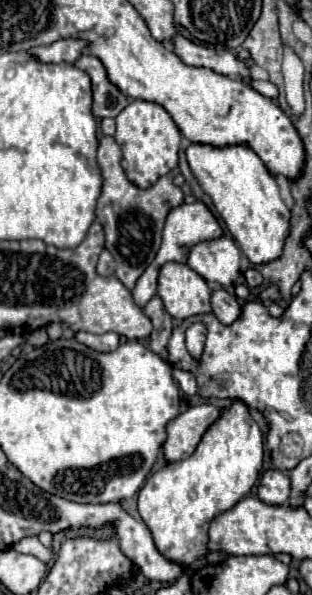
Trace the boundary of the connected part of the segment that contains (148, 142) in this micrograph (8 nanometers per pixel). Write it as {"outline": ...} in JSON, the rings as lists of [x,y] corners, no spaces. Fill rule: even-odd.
{"outline":[[[130,100],[130,106],[116,118],[116,142],[122,148],[122,168],[128,180],[138,188],[150,188],[160,176],[178,166],[182,134],[170,114],[156,102]]]}

